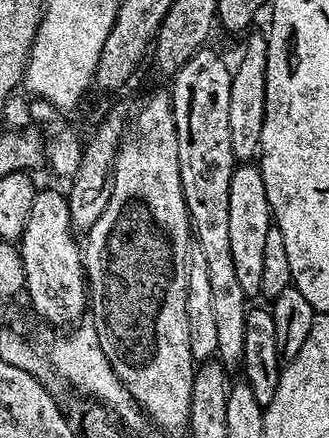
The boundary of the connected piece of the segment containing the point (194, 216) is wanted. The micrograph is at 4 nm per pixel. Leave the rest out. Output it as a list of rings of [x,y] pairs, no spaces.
[[[201,47],[171,78],[172,114],[178,135],[178,167],[180,182],[188,208],[190,233],[194,245],[200,248],[199,256],[206,263],[206,275],[210,279],[210,308],[214,314],[214,327],[218,330],[218,347],[216,357],[225,370],[239,366],[244,359],[244,340],[246,327],[246,294],[238,283],[234,271],[234,255],[230,255],[230,179],[234,168],[234,158],[230,145],[229,102],[233,70],[209,47]]]

